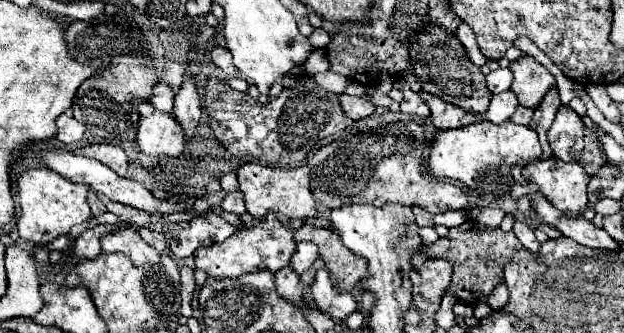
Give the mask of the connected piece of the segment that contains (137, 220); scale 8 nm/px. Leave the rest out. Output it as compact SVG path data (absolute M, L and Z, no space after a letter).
M99 196L99 200L107 206L109 212L119 216L123 222L129 222L133 226L147 226L151 222L151 214L147 214L143 210L137 210L137 208L131 208L131 206L123 206L119 202L111 202L105 196Z

